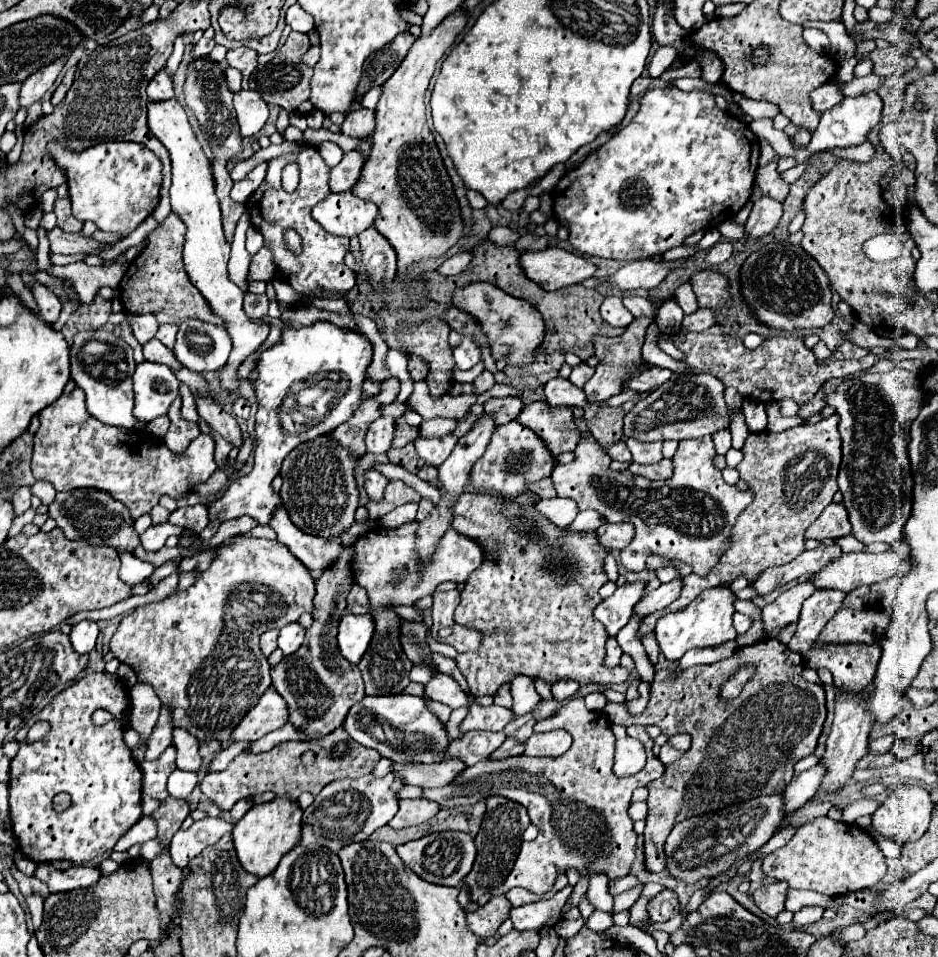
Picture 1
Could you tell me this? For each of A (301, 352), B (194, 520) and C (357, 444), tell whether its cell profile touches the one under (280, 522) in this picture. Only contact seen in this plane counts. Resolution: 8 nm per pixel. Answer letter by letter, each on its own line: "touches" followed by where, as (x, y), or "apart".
A: touches (274, 511)
B: apart
C: apart

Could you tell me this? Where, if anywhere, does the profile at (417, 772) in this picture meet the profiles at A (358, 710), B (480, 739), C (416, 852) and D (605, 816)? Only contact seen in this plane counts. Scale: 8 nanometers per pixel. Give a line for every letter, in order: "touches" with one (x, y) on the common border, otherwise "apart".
A: touches (419, 762)
B: touches (459, 759)
C: apart
D: touches (449, 782)

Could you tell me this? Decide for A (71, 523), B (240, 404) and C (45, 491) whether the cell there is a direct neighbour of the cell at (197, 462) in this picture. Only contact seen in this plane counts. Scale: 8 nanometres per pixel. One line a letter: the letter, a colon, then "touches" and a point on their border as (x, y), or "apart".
A: touches (103, 491)
B: apart
C: touches (49, 483)

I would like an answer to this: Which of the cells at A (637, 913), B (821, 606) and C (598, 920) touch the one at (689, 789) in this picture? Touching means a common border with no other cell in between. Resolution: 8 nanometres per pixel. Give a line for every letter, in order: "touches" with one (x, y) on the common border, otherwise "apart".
A: apart
B: touches (794, 650)
C: apart

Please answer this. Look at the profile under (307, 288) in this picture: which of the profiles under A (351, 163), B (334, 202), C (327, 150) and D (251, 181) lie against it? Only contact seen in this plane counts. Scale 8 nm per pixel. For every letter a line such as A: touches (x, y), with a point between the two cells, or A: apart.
A: touches (328, 181)
B: touches (321, 224)
C: touches (322, 158)
D: touches (259, 184)

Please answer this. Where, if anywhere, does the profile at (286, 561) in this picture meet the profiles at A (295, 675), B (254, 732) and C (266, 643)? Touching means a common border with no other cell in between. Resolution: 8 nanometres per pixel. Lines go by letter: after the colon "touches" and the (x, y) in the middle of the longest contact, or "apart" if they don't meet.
A: touches (314, 596)
B: touches (247, 712)
C: touches (258, 641)

